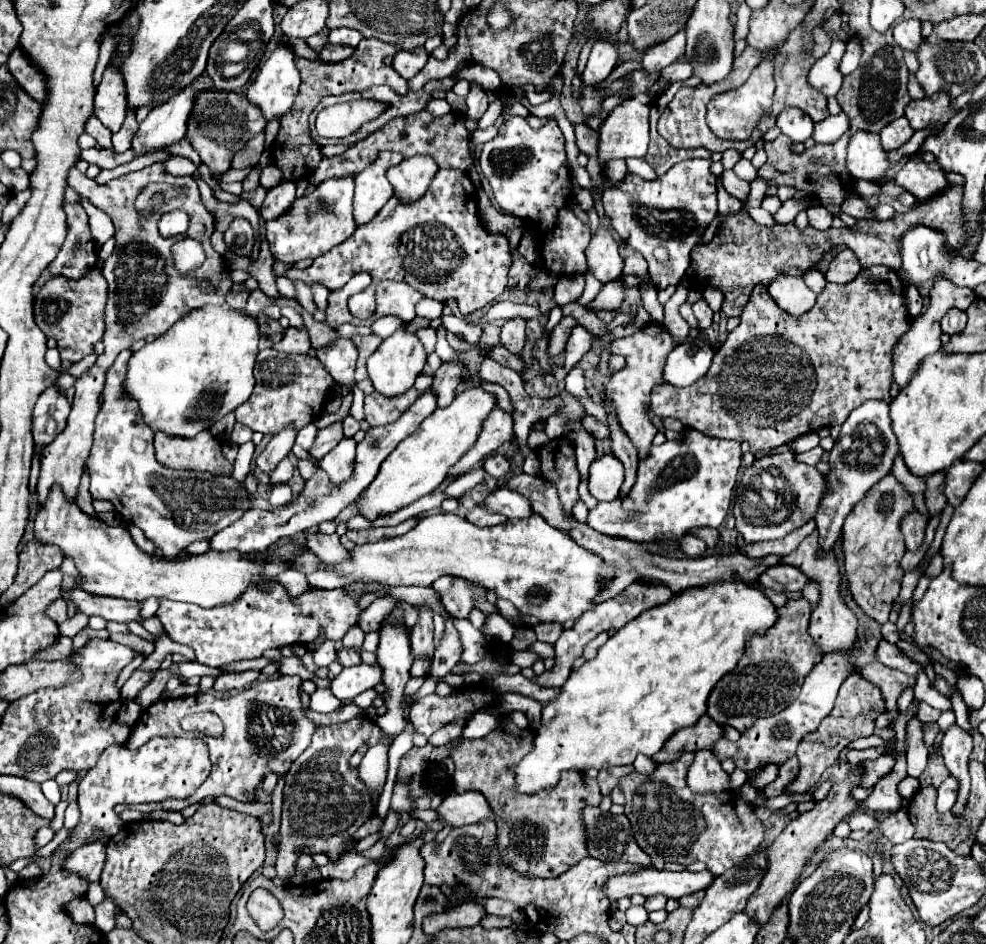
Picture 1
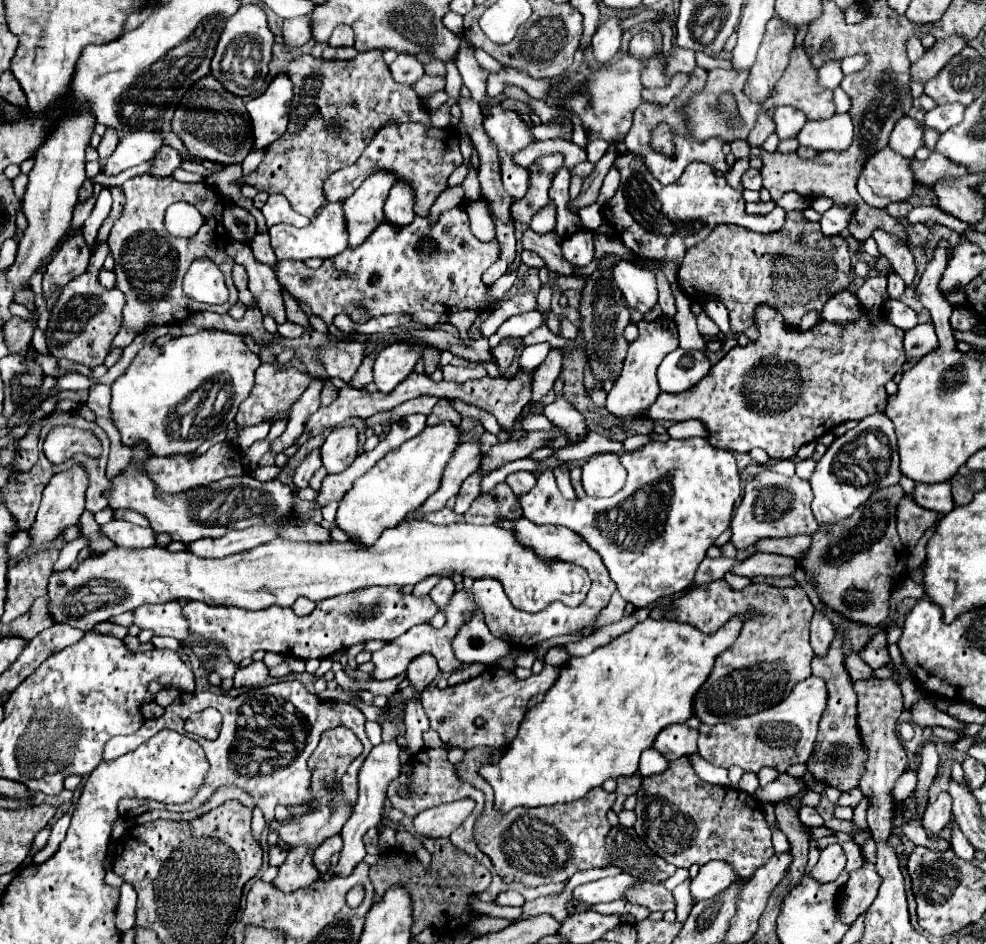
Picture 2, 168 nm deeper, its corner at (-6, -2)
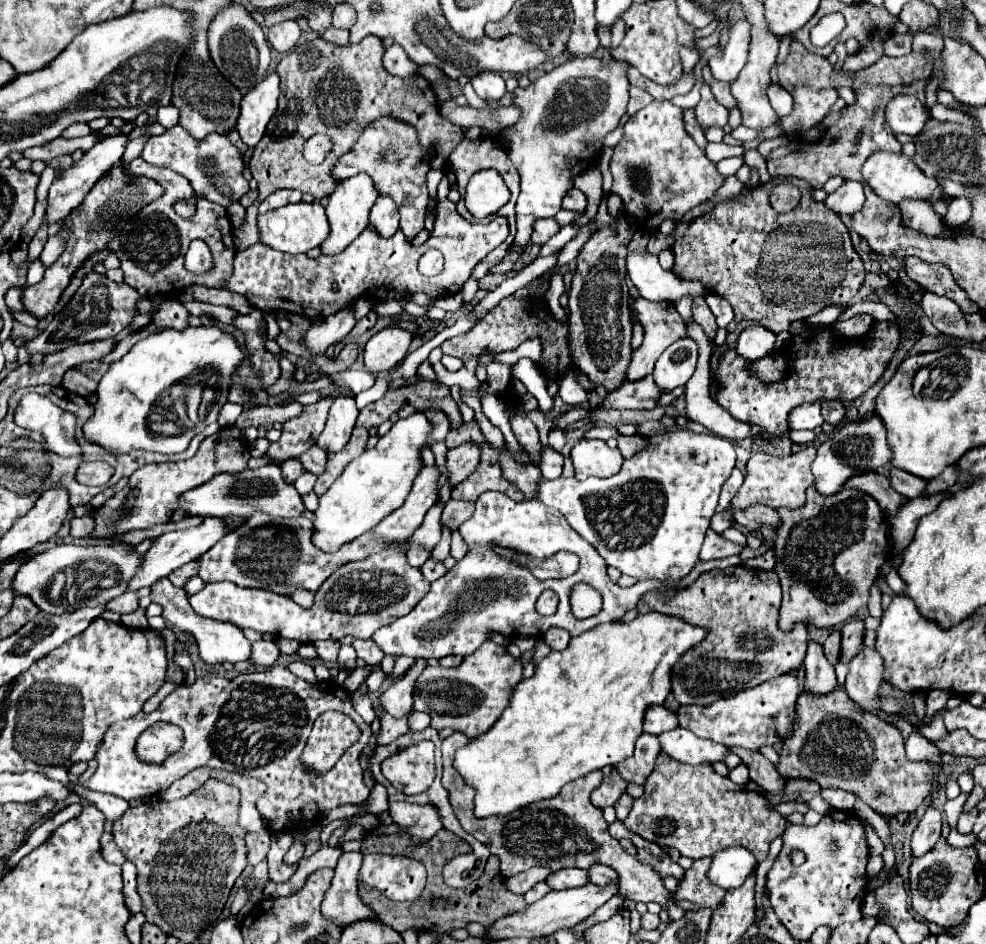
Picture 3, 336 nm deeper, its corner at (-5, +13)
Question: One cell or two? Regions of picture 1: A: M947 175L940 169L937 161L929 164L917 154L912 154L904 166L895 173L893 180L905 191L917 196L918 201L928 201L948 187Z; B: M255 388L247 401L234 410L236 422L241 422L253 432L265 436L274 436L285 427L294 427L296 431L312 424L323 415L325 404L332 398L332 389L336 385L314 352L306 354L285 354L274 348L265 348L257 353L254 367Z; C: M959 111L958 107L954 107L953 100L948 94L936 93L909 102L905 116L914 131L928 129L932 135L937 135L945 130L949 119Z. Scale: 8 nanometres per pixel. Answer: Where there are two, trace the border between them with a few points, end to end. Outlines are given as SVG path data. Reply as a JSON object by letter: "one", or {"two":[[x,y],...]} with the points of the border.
{"A":"one","B":"one","C":"one"}

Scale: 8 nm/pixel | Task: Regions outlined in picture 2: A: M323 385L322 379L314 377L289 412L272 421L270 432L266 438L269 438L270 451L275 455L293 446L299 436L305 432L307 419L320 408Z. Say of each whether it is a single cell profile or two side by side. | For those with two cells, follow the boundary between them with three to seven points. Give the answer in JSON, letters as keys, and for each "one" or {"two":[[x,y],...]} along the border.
{"A":{"two":[[287,414],[287,423],[283,431],[270,443]]}}

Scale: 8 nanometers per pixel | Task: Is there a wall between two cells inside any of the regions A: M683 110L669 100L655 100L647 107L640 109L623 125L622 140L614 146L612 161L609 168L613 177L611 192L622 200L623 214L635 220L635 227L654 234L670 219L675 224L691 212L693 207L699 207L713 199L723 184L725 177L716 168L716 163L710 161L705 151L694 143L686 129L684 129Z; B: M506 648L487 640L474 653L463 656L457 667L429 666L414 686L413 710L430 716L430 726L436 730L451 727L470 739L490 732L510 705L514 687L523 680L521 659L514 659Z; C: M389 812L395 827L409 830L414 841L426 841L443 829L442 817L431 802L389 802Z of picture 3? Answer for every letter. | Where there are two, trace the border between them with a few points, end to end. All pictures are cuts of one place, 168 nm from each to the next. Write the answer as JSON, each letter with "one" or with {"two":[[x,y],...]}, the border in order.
{"A":"one","B":"one","C":"one"}

